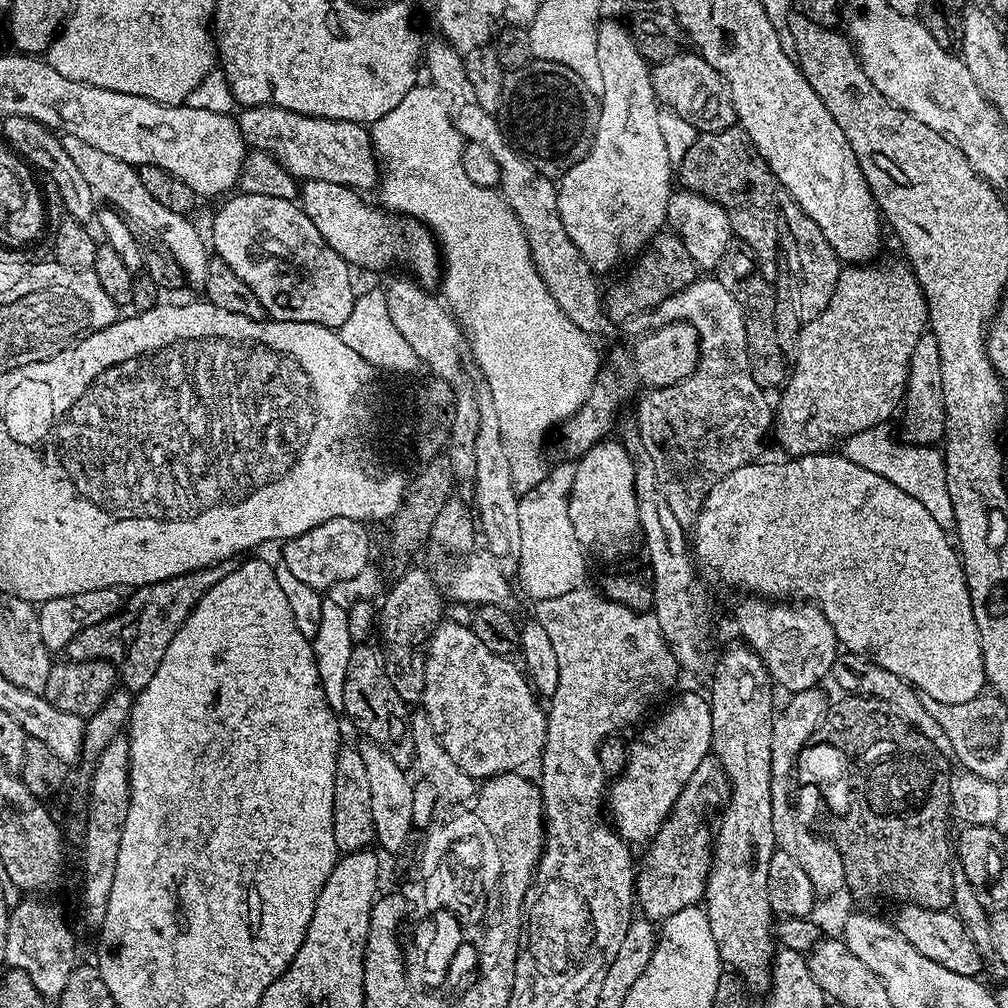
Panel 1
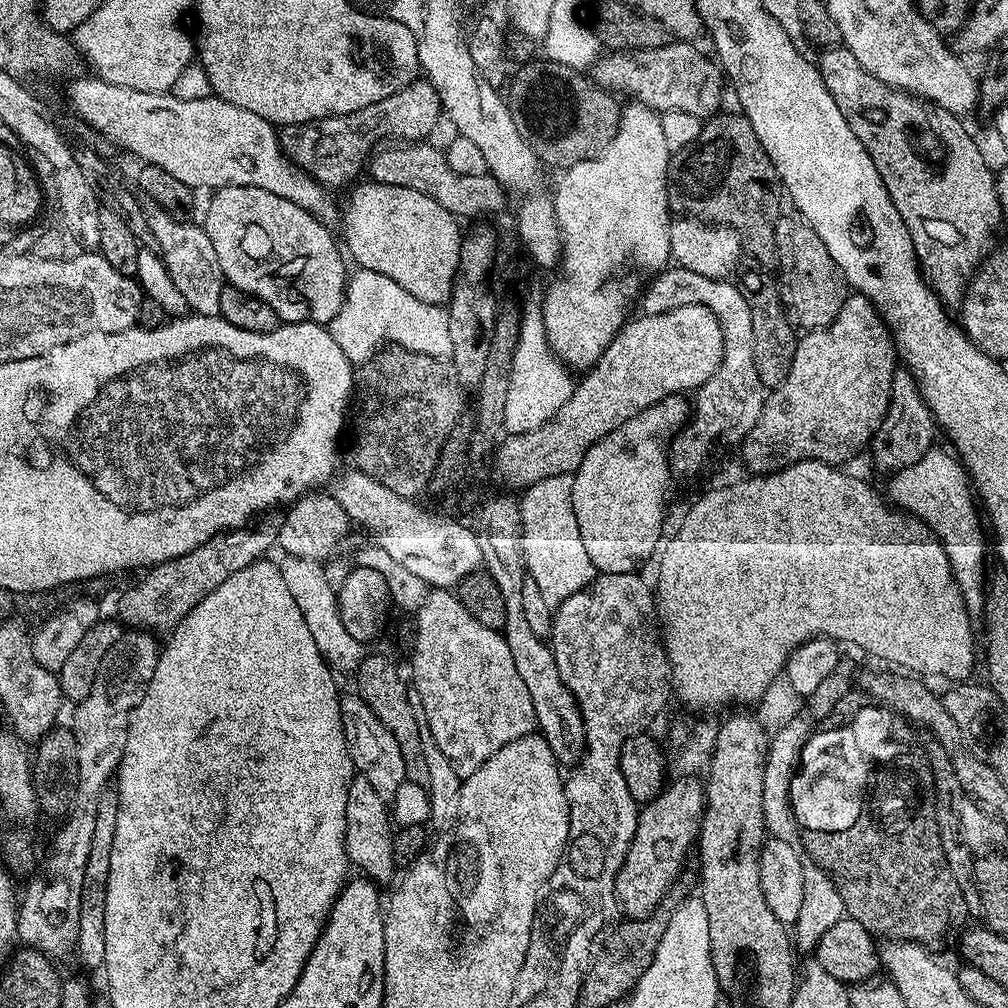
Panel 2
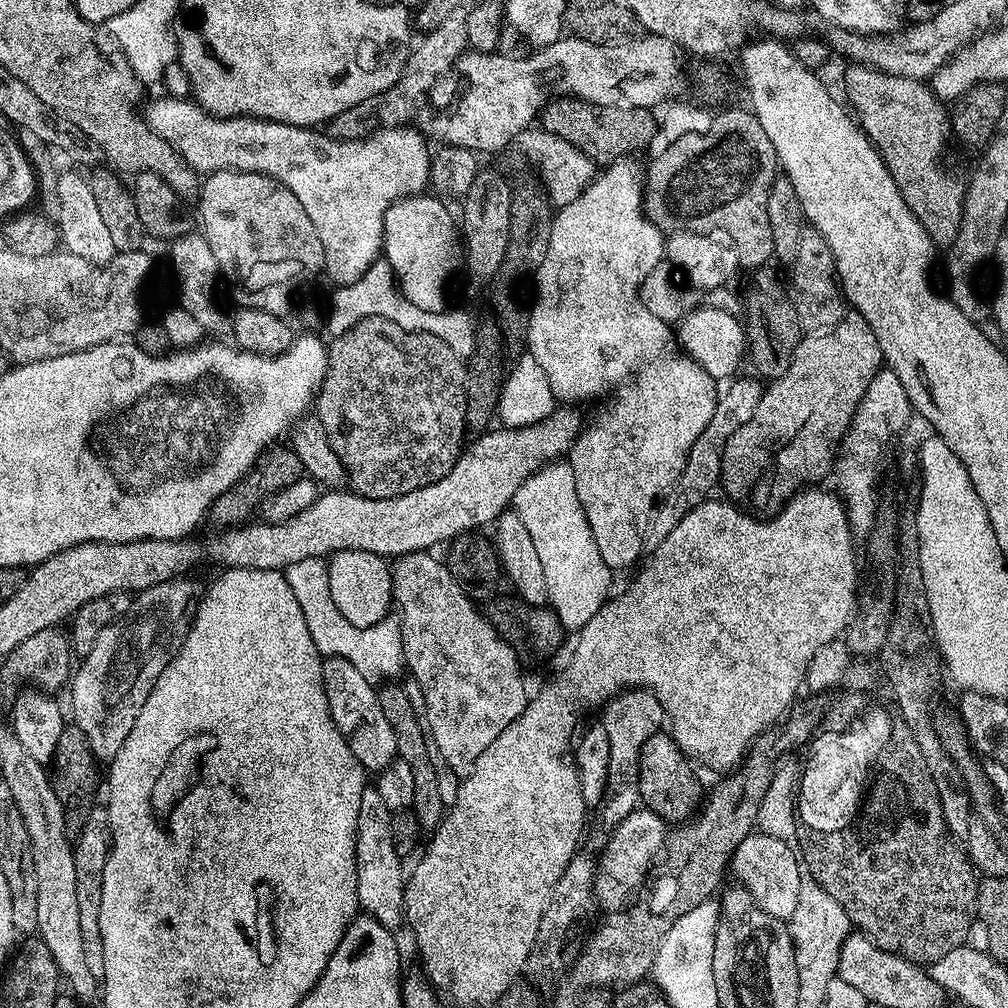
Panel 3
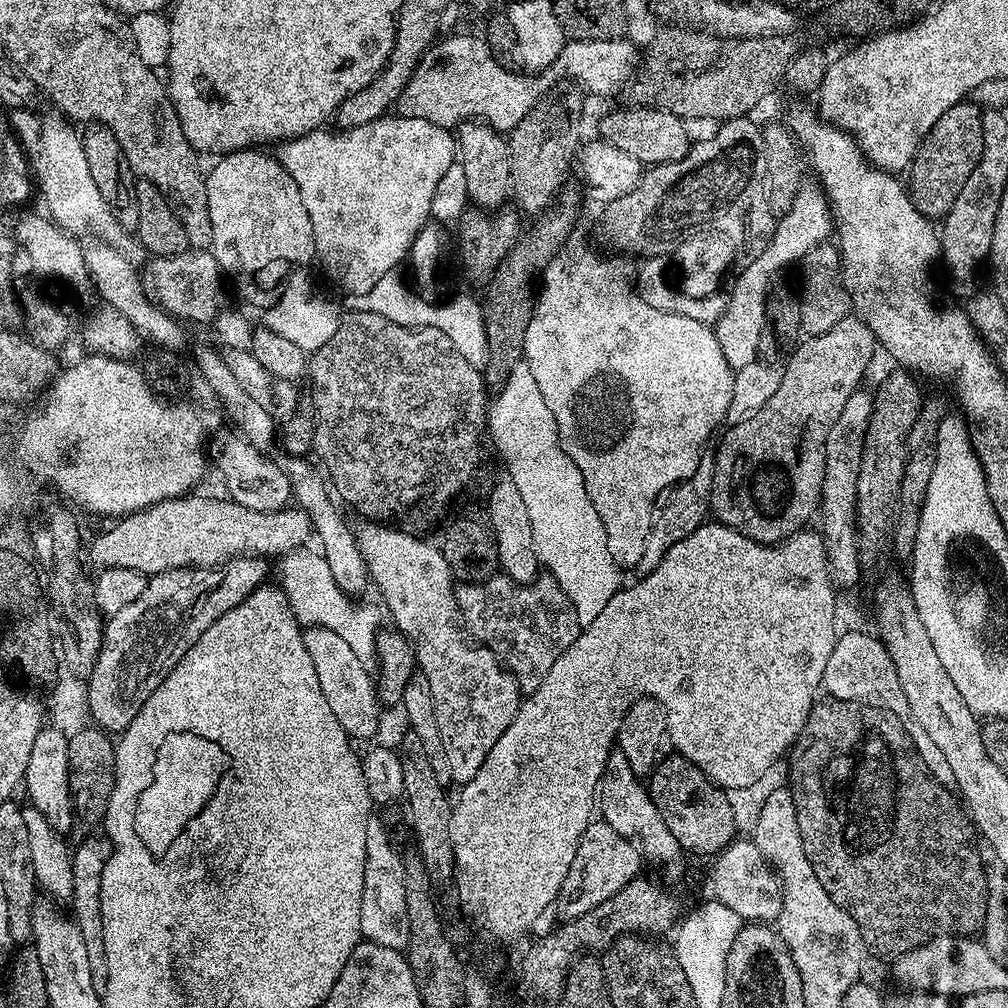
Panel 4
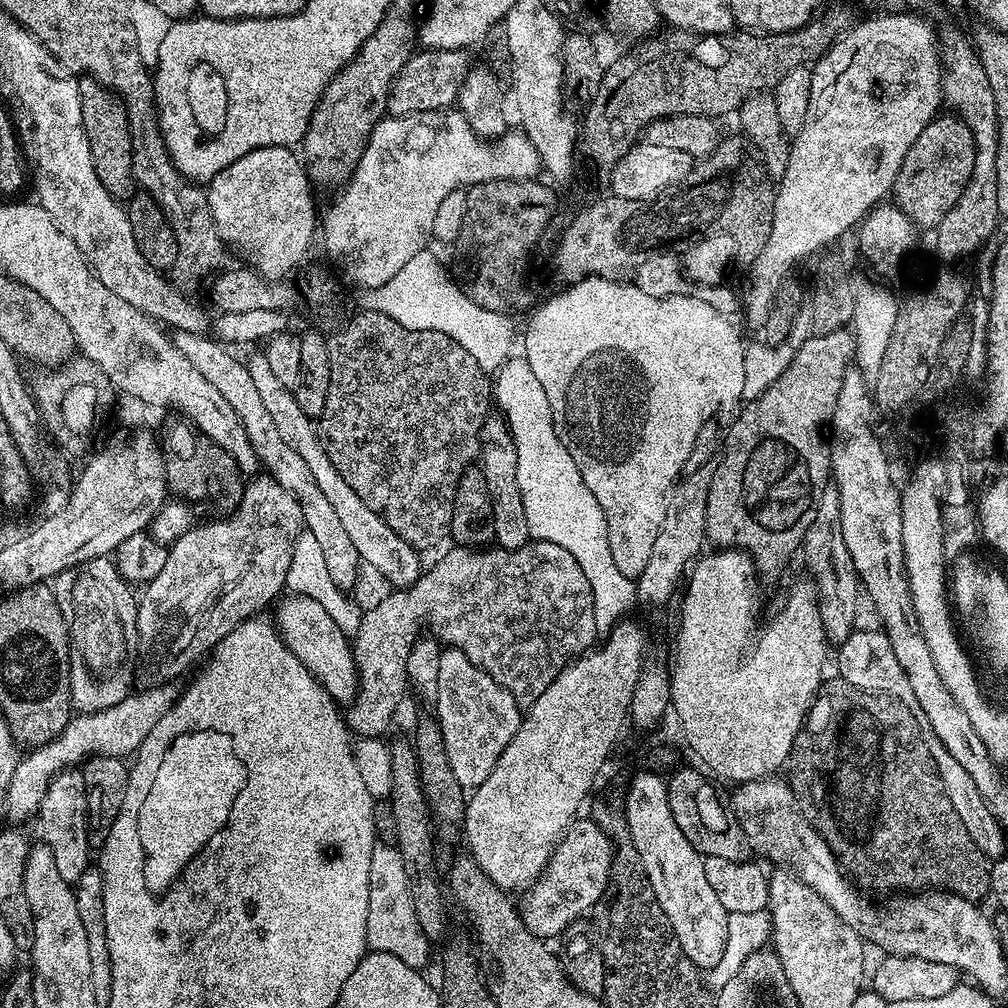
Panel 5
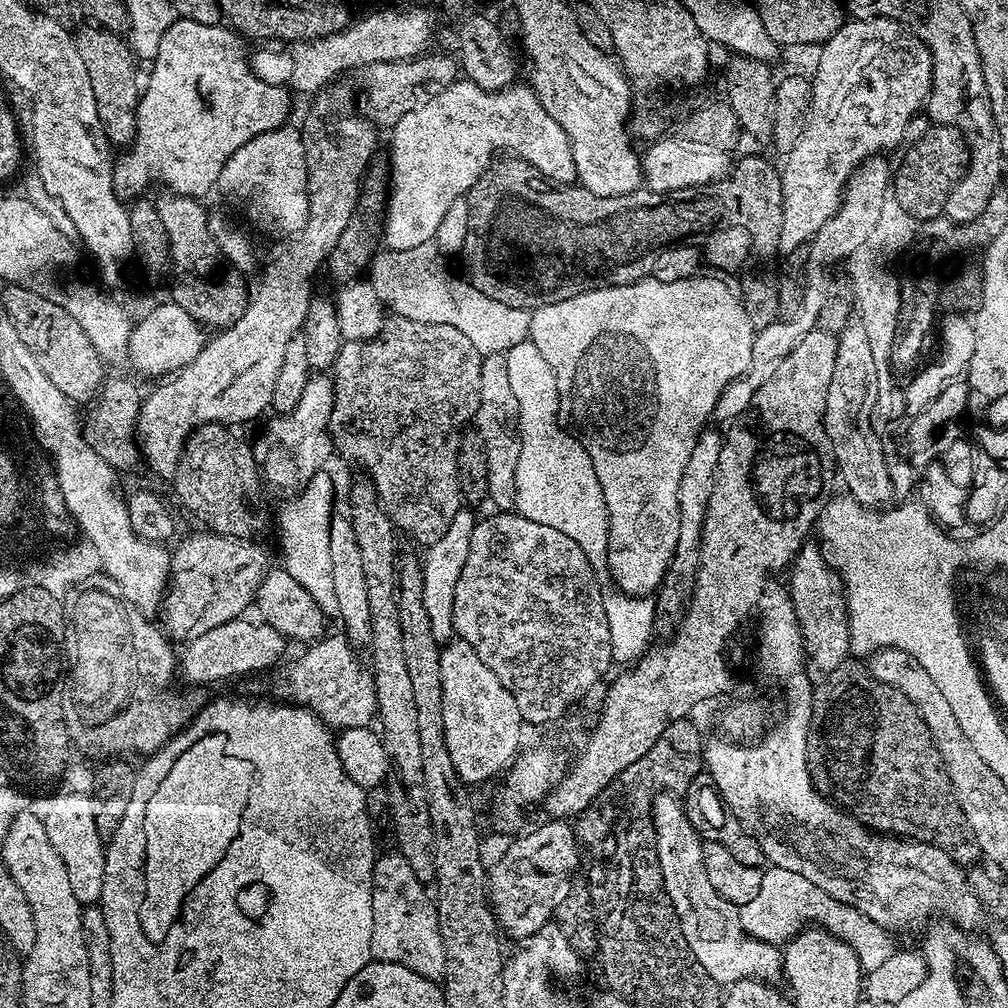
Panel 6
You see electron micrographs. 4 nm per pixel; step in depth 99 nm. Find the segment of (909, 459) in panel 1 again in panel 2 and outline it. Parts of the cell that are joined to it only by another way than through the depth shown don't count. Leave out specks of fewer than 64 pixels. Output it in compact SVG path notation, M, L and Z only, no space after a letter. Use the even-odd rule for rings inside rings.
M940 446L933 447L931 452L909 468L893 471L887 495L893 505L919 518L940 539L946 550L946 558L952 564L956 585L964 596L964 604L969 613L977 614L986 608L984 528L980 525L981 513L970 487L968 473L964 471L959 459L951 451L948 452L943 452Z

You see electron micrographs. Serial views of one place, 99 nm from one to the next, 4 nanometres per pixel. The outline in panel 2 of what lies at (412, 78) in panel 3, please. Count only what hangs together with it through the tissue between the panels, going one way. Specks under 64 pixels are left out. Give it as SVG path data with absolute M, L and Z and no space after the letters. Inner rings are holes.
M415 80L400 92L395 92L381 102L364 106L361 110L351 111L350 114L328 115L326 118L312 119L310 122L283 125L279 131L280 146L293 164L299 165L308 175L312 176L324 187L334 189L346 184L351 185L367 158L371 155L374 145L381 143L384 138L398 138L400 142L425 141L436 128L442 118L440 95L427 80Z

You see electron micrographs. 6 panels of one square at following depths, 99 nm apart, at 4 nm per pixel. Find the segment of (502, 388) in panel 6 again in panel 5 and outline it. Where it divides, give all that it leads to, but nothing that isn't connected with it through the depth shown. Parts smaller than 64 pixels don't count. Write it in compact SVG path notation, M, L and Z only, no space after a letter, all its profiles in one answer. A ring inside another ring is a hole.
M492 414L485 420L482 430L482 471L486 478L488 493L494 506L495 541L502 548L513 550L529 543L526 526L526 506L522 506L522 490L518 490L518 474L516 473L516 447L512 434L508 431L508 422L503 415Z

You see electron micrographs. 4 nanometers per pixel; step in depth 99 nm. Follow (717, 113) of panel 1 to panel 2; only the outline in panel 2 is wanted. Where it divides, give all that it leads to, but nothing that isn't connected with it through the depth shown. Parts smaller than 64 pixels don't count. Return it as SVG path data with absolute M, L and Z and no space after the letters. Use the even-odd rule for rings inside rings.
M670 42L666 46L642 50L613 51L603 55L599 61L598 82L613 93L632 95L629 97L637 103L661 114L685 112L711 118L721 111L720 99L724 96L724 88L726 92L726 84L717 61L709 56L703 56L696 46L688 42Z

